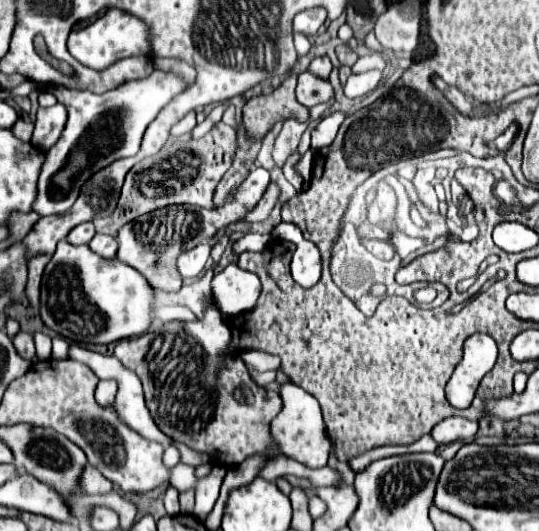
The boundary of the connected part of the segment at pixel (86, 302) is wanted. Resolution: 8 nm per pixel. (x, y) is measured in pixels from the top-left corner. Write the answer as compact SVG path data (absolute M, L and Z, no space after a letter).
M60 241L54 257L50 259L42 275L40 315L48 329L70 341L108 345L120 339L138 337L148 331L148 325L152 321L152 287L140 273L136 273L136 269L120 263L118 259L104 259L92 253L88 245L74 247L68 241Z

